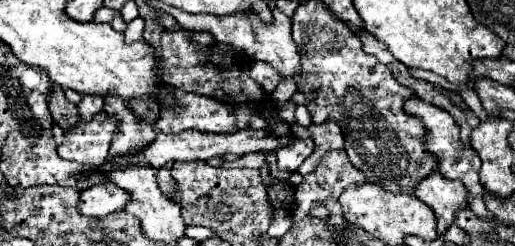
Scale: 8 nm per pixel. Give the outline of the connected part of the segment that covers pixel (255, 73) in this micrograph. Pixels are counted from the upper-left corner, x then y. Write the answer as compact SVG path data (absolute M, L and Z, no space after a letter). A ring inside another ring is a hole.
M254 62L254 64L252 64L250 74L252 74L252 78L254 78L256 82L262 84L262 88L264 88L266 92L272 92L272 90L276 88L276 84L282 80L282 78L280 78L280 72L276 72L270 64L260 64L260 62Z

